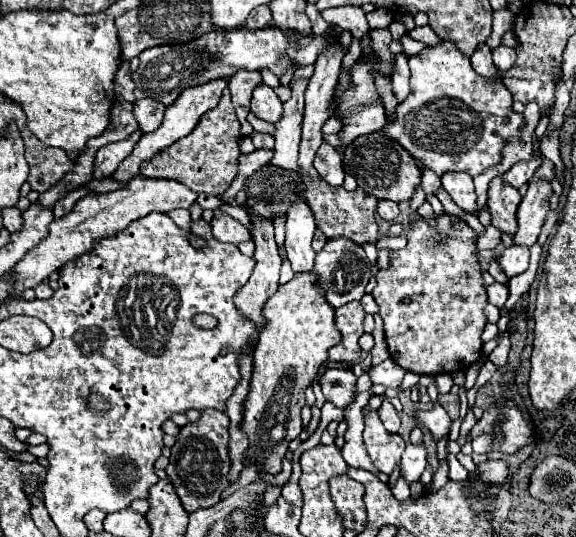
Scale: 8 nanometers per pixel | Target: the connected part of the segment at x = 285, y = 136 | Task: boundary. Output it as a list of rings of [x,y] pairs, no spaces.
[[[292,79],[292,97],[284,103],[284,113],[278,123],[274,123],[274,157],[272,165],[288,171],[298,171],[298,145],[302,137],[302,113],[304,113],[304,91],[308,79]]]

